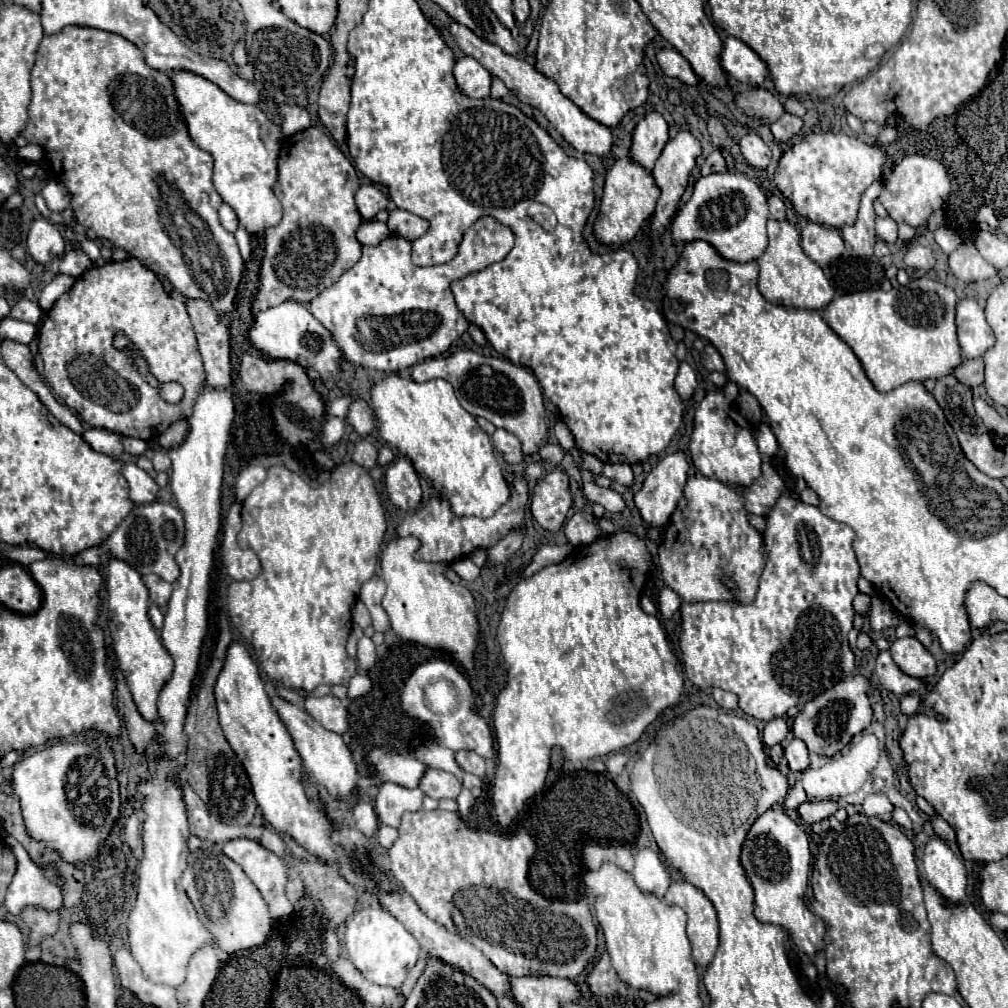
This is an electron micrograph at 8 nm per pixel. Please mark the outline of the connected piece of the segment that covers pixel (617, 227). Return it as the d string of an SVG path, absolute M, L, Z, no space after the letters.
M629 157L617 159L605 179L599 213L593 223L593 237L603 245L605 243L619 245L619 243L631 241L637 235L637 231L641 229L641 225L645 223L645 219L651 217L657 197L659 197L659 189L653 183L653 175L649 171L645 171L641 165L633 163Z

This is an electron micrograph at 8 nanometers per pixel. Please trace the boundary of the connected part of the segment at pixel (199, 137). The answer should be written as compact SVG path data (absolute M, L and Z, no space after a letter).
M173 69L169 71L169 79L173 81L175 101L185 117L191 141L211 153L215 161L213 187L223 203L233 207L249 233L259 233L277 225L281 221L281 205L273 195L273 185L277 181L279 141L283 139L281 129L275 127L265 113L261 115L259 105L235 101L221 87L197 73Z

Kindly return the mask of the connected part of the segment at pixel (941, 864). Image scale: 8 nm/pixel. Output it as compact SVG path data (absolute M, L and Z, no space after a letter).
M933 837L925 847L923 877L937 893L941 893L941 897L945 897L945 901L953 901L953 905L965 901L965 865L939 837Z

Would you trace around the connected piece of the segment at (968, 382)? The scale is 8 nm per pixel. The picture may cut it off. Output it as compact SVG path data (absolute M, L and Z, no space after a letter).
M965 359L961 363L961 367L955 369L953 373L965 387L975 389L979 385L983 385L985 379L985 367L983 367L983 359Z

